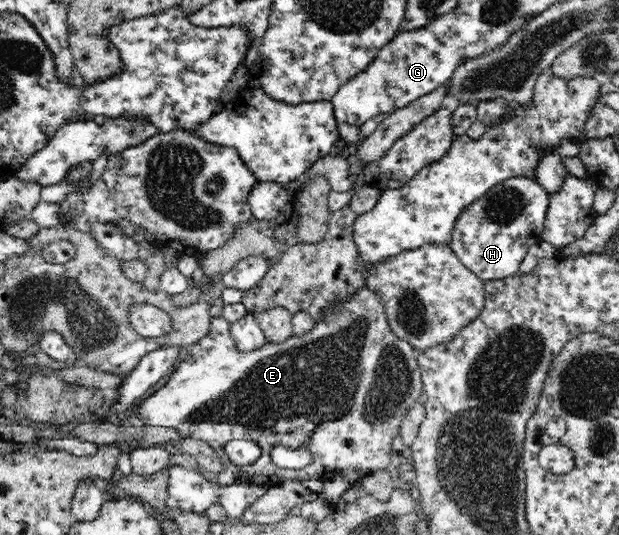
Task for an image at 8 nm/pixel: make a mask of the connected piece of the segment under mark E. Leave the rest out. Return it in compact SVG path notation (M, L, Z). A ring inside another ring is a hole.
M368 287L361 288L356 292L346 304L342 304L336 310L326 312L326 318L315 319L315 327L312 331L305 335L292 335L287 341L280 342L280 344L273 344L272 342L264 344L259 350L252 352L238 352L234 347L234 342L229 336L229 328L231 324L222 317L214 317L212 319L212 328L208 331L206 336L203 336L197 343L191 346L188 356L182 360L175 371L169 376L168 383L155 391L152 396L140 402L138 417L142 419L146 427L162 427L172 428L178 431L179 436L195 438L196 440L203 440L208 443L216 454L222 459L224 463L224 472L217 474L215 482L220 486L230 486L230 484L252 483L260 487L270 488L279 485L285 480L324 480L327 477L337 476L342 470L362 470L363 472L371 472L374 469L386 469L392 464L392 454L397 453L395 449L395 441L399 439L399 430L401 423L405 420L408 410L414 406L414 402L418 402L420 394L422 393L422 376L421 368L417 363L417 356L420 354L417 349L414 349L405 340L399 339L397 334L392 332L388 319L384 312L384 307L381 306L380 298L377 298L375 292L368 290ZM242 439L248 442L254 442L261 448L261 455L256 462L249 465L239 466L234 465L224 450L224 446L228 440ZM274 446L288 447L290 449L305 448L309 454L312 454L312 460L308 466L305 466L298 471L291 469L282 469L276 466L271 459L271 450Z

